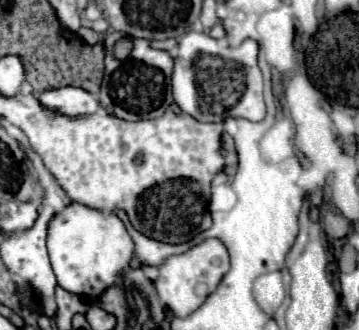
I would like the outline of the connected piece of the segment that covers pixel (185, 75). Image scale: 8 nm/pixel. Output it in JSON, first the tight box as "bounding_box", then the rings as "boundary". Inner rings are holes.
{"bounding_box":[172,32,266,122],"boundary":[[[186,32],[180,38],[178,52],[174,58],[172,72],[172,96],[174,102],[182,108],[182,112],[190,114],[200,122],[224,122],[228,116],[246,118],[252,122],[260,122],[266,116],[266,106],[262,98],[262,72],[258,68],[258,44],[254,40],[244,40],[240,46],[230,48],[220,40],[210,38],[204,32]]]}

